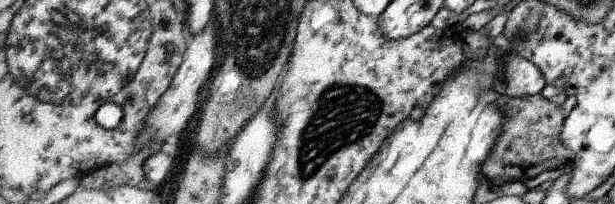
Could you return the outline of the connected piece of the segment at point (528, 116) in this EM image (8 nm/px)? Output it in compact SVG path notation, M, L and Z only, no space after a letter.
M541 94L522 98L500 95L495 102L501 105L507 119L488 161L482 167L484 175L494 186L516 181L527 183L540 173L571 165L574 155L561 145L559 139L565 121L560 106L544 99Z

